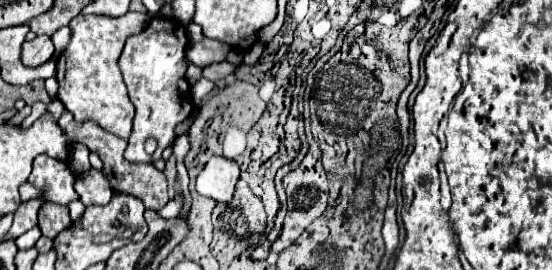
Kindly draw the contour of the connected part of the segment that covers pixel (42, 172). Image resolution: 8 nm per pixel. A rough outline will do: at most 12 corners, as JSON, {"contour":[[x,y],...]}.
{"contour":[[45,154],[33,162],[29,182],[43,200],[69,204],[79,198],[67,162]]}

